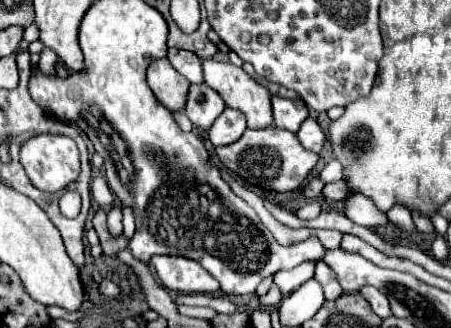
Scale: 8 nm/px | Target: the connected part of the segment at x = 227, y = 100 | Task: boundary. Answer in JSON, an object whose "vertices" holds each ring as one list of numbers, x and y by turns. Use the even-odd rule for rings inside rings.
{"vertices":[[212,58,212,60,204,60,202,68,204,68,204,82,222,96,222,100,228,108,236,108,246,116,248,128,266,128,272,124,272,108,270,108,272,94,268,92,266,86,258,84,242,68,238,68,230,62,218,62]]}

